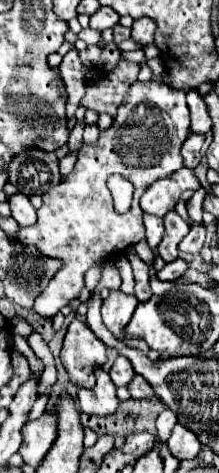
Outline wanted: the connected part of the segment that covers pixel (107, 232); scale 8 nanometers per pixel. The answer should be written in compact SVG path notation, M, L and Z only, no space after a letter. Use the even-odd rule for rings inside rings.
M149 80L135 82L129 88L113 124L107 130L101 130L95 144L83 142L71 174L59 186L53 186L53 190L43 194L43 206L37 210L37 224L21 228L17 234L21 244L37 246L41 254L63 260L63 268L35 300L37 314L49 318L55 316L63 306L79 298L79 292L85 286L83 274L91 266L99 266L105 258L117 256L117 252L135 246L145 236L139 198L155 180L167 178L183 168L181 146L189 134L185 94L181 94L181 90L169 90L165 82ZM115 172L135 186L133 204L125 214L115 212L111 192L105 186L107 176Z

